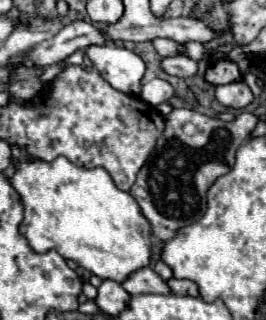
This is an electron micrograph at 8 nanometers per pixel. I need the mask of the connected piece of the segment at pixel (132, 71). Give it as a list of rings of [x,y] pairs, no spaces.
[[[92,45],[86,49],[88,57],[92,59],[98,73],[116,89],[126,95],[140,95],[142,91],[142,77],[146,71],[144,61],[124,49],[124,47],[112,47],[112,45]]]

